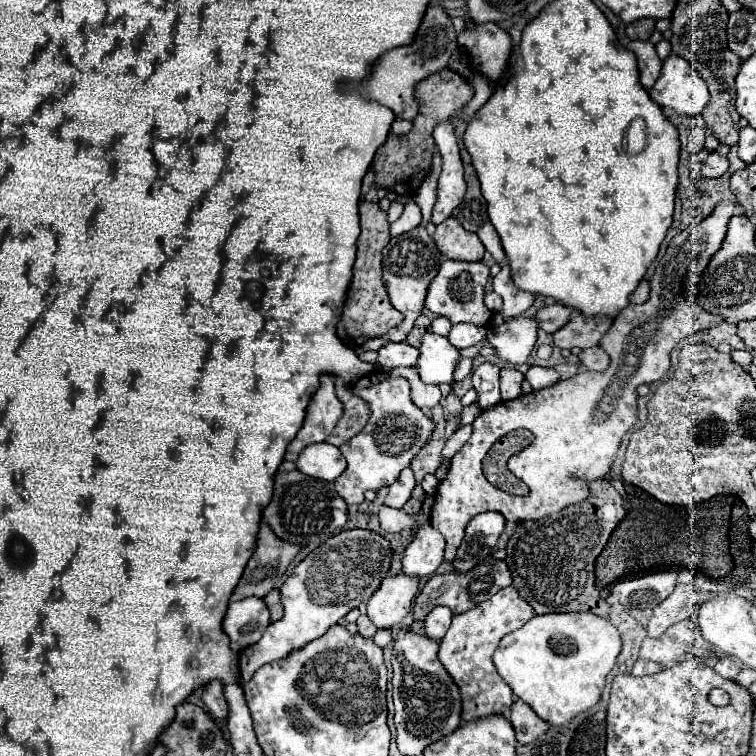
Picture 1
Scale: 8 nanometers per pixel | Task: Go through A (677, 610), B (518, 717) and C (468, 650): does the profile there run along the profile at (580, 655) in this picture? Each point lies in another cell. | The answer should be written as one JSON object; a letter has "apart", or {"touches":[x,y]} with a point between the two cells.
{"A":"apart","B":{"touches":[533,710]},"C":{"touches":[497,647]}}

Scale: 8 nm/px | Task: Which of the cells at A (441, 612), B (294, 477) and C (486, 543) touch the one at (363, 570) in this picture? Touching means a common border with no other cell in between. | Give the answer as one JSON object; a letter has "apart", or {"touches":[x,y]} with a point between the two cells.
{"A":"apart","B":{"touches":[329,537]},"C":"apart"}

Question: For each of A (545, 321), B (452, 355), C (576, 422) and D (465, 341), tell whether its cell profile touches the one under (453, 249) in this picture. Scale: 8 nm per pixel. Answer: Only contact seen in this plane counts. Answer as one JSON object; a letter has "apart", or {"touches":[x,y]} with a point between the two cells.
{"A":"apart","B":"apart","C":"apart","D":"apart"}

